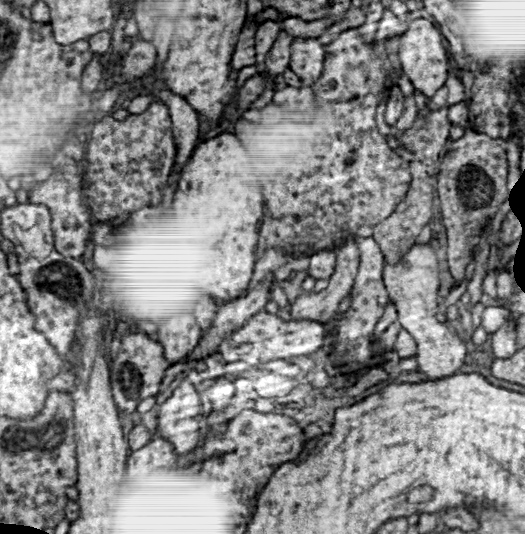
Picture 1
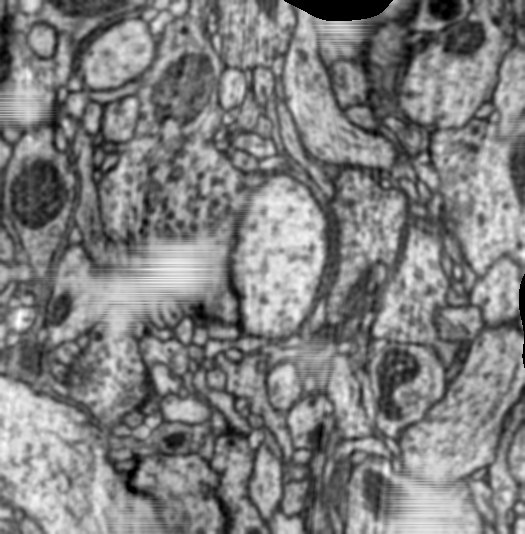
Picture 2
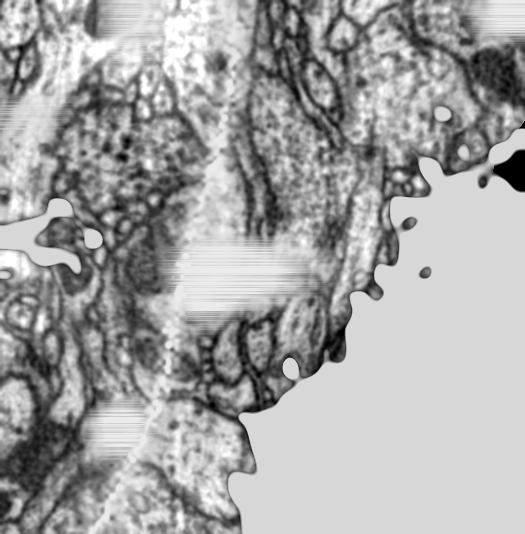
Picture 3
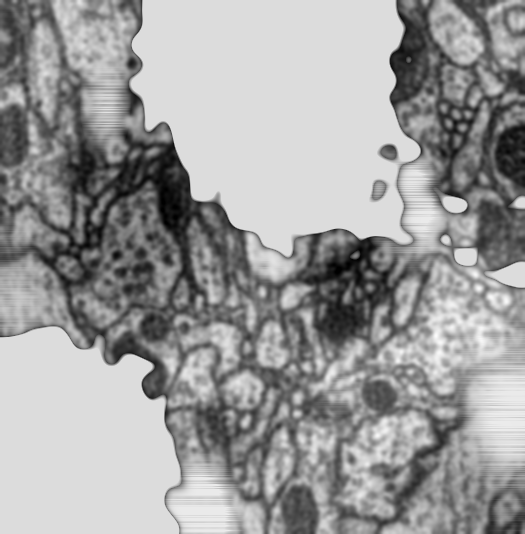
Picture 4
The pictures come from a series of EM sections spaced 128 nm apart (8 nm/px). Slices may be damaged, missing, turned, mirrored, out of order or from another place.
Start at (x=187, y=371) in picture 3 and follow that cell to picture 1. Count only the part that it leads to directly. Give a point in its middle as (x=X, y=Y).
(x=264, y=336)

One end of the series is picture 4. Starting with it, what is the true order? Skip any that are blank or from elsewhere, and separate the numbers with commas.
4, 2, 1, 3

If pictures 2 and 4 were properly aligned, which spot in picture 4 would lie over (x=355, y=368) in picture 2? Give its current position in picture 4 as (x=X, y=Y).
(x=195, y=335)

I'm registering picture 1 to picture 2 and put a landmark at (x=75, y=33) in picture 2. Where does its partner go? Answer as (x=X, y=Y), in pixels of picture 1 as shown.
(x=460, y=47)

